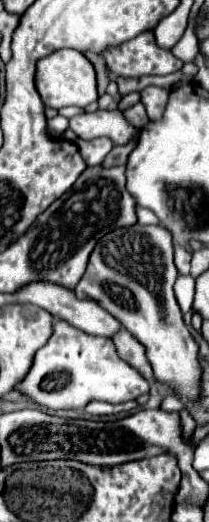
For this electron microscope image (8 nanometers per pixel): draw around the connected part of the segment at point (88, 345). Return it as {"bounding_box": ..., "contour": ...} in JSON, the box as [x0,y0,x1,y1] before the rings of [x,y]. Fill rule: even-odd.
{"bounding_box":[17,320,150,410],"contour":[[[55,320],[49,342],[37,350],[29,374],[21,384],[17,384],[17,388],[37,404],[53,410],[85,408],[93,400],[119,404],[137,400],[150,390],[141,374],[119,358],[113,340],[85,334],[83,330],[69,326],[65,320]]]}

